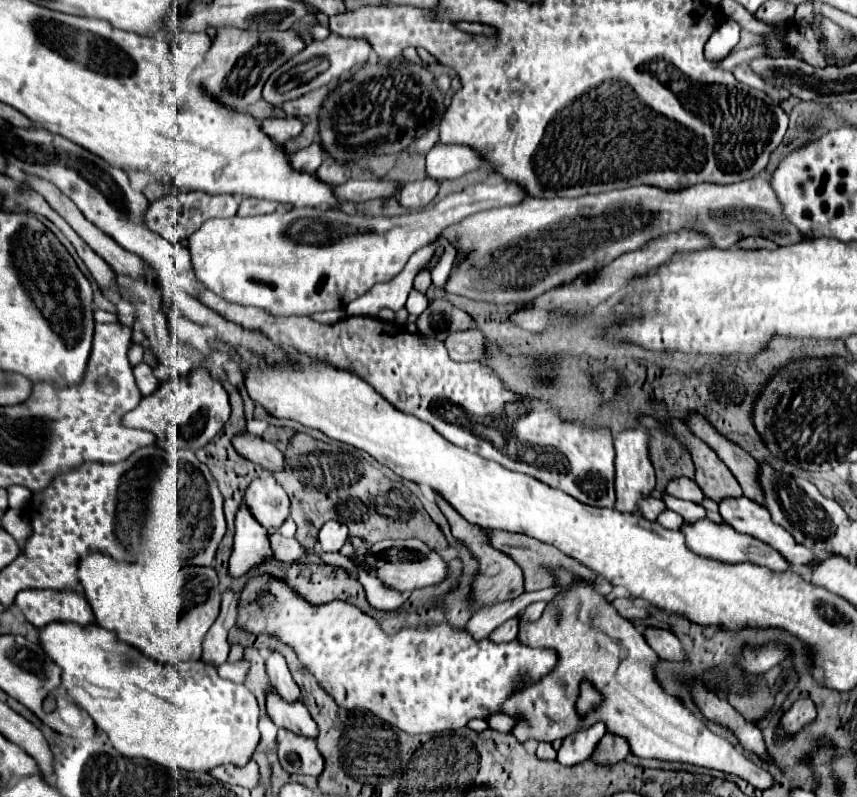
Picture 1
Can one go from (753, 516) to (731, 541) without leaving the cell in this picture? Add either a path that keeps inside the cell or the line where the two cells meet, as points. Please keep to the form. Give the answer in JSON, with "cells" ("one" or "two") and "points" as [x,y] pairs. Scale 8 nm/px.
{"cells":"two","points":[[724,524],[730,525],[738,533],[750,535],[750,537],[755,537],[761,542],[767,543],[772,549],[778,551],[792,567]]}

